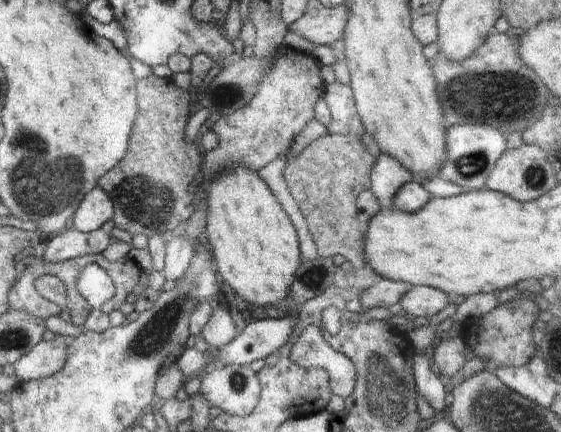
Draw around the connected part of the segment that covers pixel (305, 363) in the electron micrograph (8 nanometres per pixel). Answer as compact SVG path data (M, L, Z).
M309 325L300 337L291 344L290 361L303 368L324 368L329 375L332 394L346 399L352 395L356 385L356 368L350 358L334 351L323 338L319 325Z

